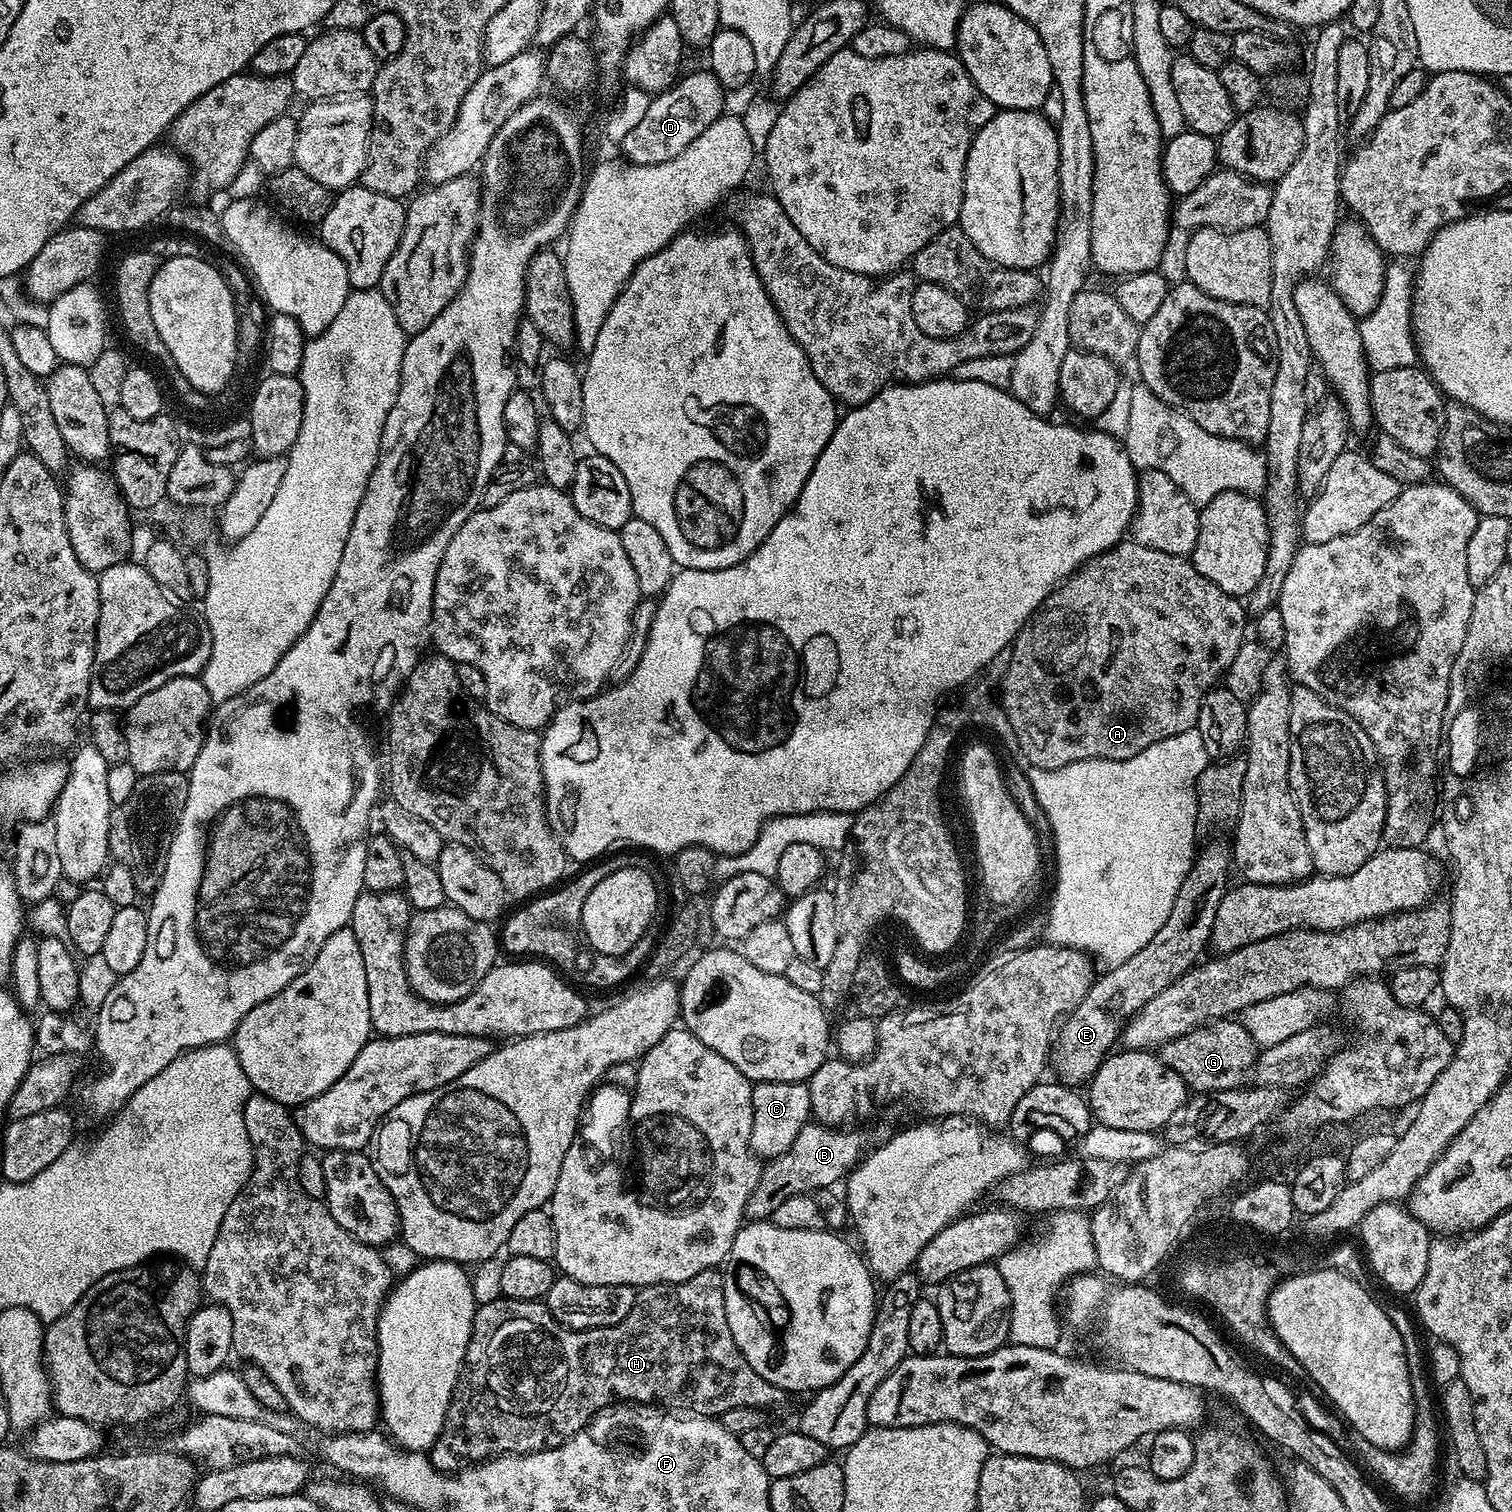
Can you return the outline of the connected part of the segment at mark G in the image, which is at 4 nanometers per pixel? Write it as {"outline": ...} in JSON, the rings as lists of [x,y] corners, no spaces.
{"outline":[[[1225,1018],[1202,1024],[1192,1032],[1166,1041],[1160,1045],[1158,1055],[1170,1070],[1183,1078],[1193,1093],[1207,1094],[1241,1087],[1256,1065],[1258,1045],[1239,1019]]]}

